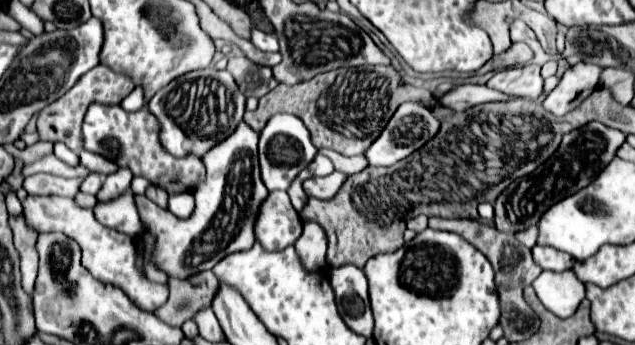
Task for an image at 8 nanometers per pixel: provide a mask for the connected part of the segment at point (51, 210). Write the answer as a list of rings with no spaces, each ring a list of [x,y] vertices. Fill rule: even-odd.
[[[27,196],[23,202],[23,218],[29,228],[35,232],[63,232],[67,238],[75,240],[83,252],[83,264],[89,274],[101,282],[109,282],[121,286],[137,306],[143,310],[155,312],[159,306],[167,302],[169,286],[147,280],[143,272],[137,270],[137,246],[131,236],[123,232],[115,232],[97,222],[91,208],[81,208],[73,198],[63,196]]]

